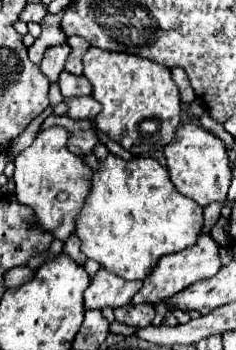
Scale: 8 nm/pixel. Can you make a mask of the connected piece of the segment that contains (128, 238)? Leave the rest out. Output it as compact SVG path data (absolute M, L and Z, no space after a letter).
M108 155L92 177L92 189L76 221L76 235L82 241L82 253L110 273L124 279L146 279L160 257L192 247L202 225L202 207L176 191L168 169L156 159L134 157L124 161Z

